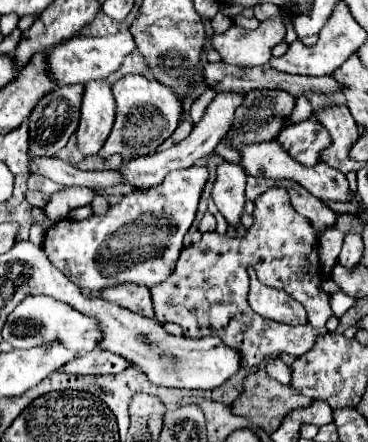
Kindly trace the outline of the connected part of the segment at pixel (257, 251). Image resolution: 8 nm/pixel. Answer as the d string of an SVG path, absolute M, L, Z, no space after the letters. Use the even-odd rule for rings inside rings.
M270 188L264 194L260 194L256 198L254 218L256 218L254 226L248 228L248 234L244 234L244 236L232 236L232 238L222 236L220 238L216 232L202 234L202 238L198 242L194 242L192 246L182 250L182 254L176 262L174 274L170 274L170 278L166 278L166 282L150 288L156 318L162 324L176 322L182 326L184 336L192 336L192 338L202 338L206 334L218 334L222 338L222 342L242 350L242 366L244 368L258 366L264 358L268 358L272 354L292 354L296 358L306 354L314 346L316 338L326 334L326 320L332 316L330 294L320 290L322 272L318 266L316 230L310 226L310 220L306 220L302 214L298 214L292 208L288 192L282 188ZM248 268L256 270L256 276L262 284L284 290L294 300L298 300L306 308L308 322L302 326L288 326L288 324L280 324L274 320L266 320L260 314L256 314L248 304L248 290L250 290Z

